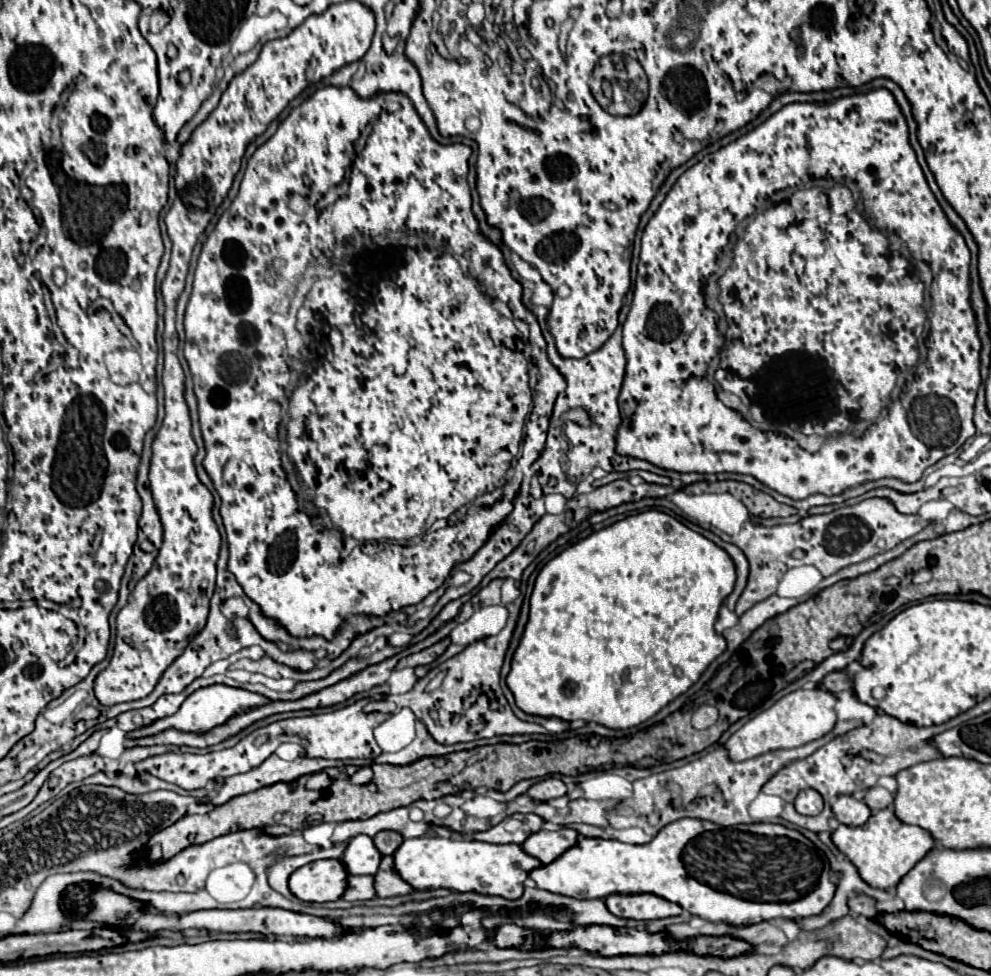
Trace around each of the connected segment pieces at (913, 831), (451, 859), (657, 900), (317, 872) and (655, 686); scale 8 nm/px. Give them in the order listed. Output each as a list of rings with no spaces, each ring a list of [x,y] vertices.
[[[892,809],[874,811],[870,819],[860,827],[840,825],[836,831],[832,831],[832,841],[840,853],[844,853],[846,859],[856,867],[858,875],[870,887],[878,889],[896,887],[898,879],[902,879],[902,875],[906,875],[906,871],[910,871],[936,845],[926,829],[902,823]]]
[[[414,837],[404,839],[394,851],[396,873],[414,889],[454,889],[454,891],[478,891],[486,895],[500,895],[506,899],[518,899],[524,891],[524,881],[534,867],[540,867],[538,859],[526,855],[520,845],[492,845],[466,839],[444,837]]]
[[[614,893],[606,897],[606,907],[614,915],[626,919],[662,919],[682,913],[682,907],[678,907],[678,903],[670,903],[652,893],[636,893],[636,895]]]
[[[338,859],[312,861],[290,875],[288,887],[302,901],[336,901],[346,889],[346,871]]]
[[[644,511],[638,515],[630,515],[622,521],[616,521],[586,539],[578,541],[576,545],[564,549],[560,555],[550,559],[538,573],[534,591],[530,595],[530,613],[528,623],[522,633],[520,645],[512,657],[512,667],[506,677],[506,685],[514,693],[516,705],[530,715],[540,717],[558,717],[564,721],[594,721],[608,729],[630,729],[636,727],[650,717],[654,717],[664,705],[668,705],[672,699],[688,691],[698,677],[704,673],[704,669],[724,653],[726,639],[714,631],[714,623],[718,617],[718,609],[724,603],[726,595],[734,589],[734,563],[730,563],[730,557],[726,551],[722,551],[716,543],[702,537],[700,533],[688,529],[674,517],[662,513],[662,511]]]

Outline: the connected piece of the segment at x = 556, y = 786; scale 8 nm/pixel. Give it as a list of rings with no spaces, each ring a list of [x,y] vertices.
[[[550,777],[550,779],[544,779],[536,785],[532,785],[528,789],[528,795],[534,797],[536,801],[550,801],[550,799],[566,795],[566,785],[558,777]]]

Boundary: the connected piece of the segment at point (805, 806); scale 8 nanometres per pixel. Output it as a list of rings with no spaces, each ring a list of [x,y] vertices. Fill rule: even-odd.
[[[804,789],[798,793],[794,807],[800,815],[818,815],[824,807],[824,801],[822,801],[822,795],[818,795],[818,791]]]

